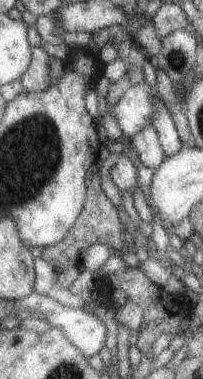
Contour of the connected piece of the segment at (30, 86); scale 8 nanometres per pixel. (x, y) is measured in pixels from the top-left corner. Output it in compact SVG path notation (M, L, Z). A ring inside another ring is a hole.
M42 46L33 48L30 69L20 77L20 80L26 92L40 93L40 91L46 91L54 81L50 79L52 56L48 55Z

